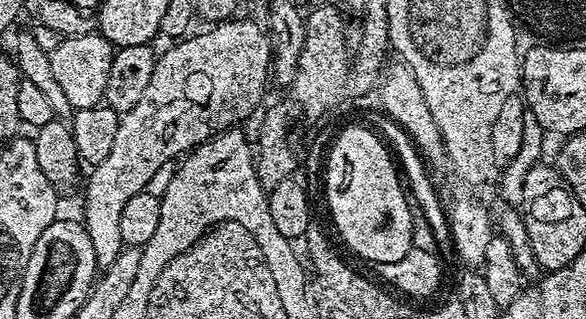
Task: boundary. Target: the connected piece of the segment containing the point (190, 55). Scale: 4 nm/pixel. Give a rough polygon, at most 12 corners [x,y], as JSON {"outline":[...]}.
{"outline":[[218,21],[158,56],[85,185],[98,270],[163,164],[247,120],[269,34]]}

